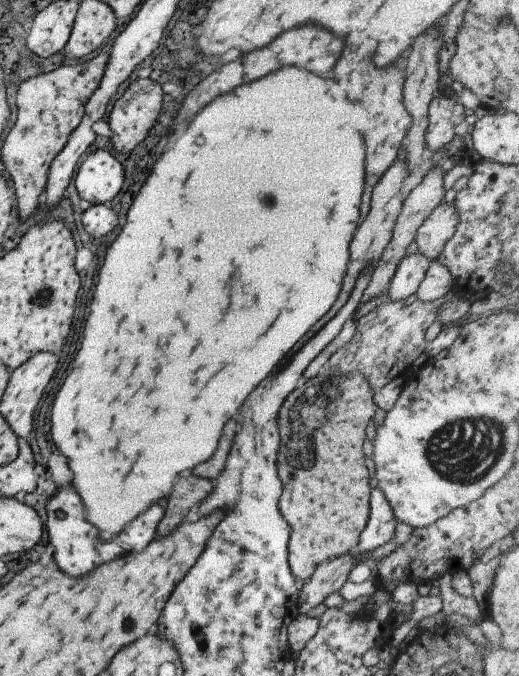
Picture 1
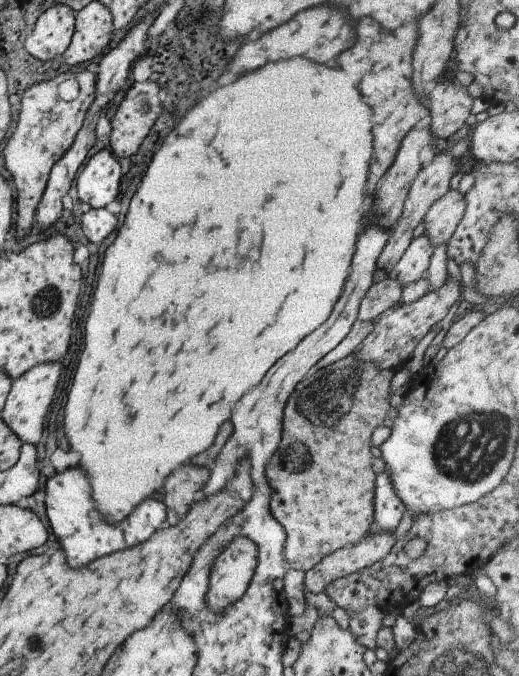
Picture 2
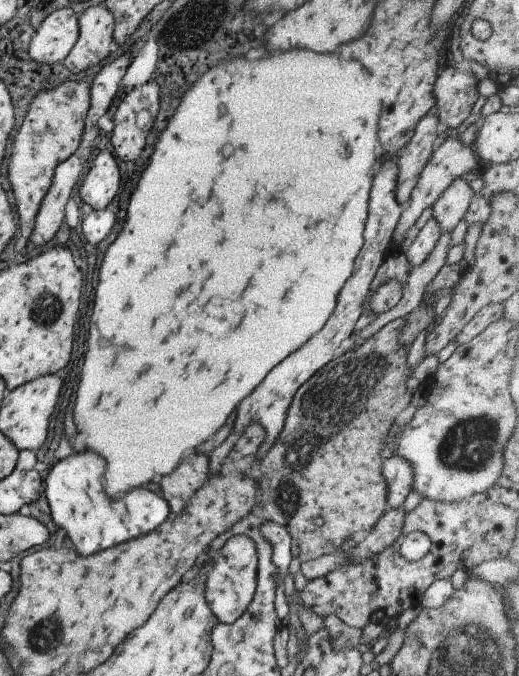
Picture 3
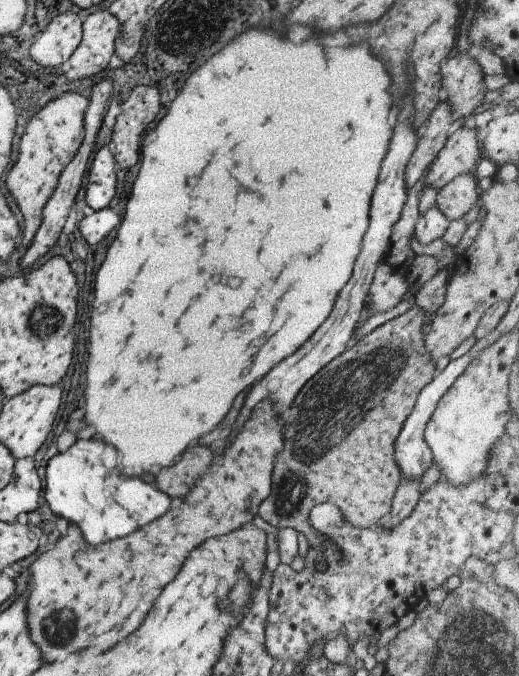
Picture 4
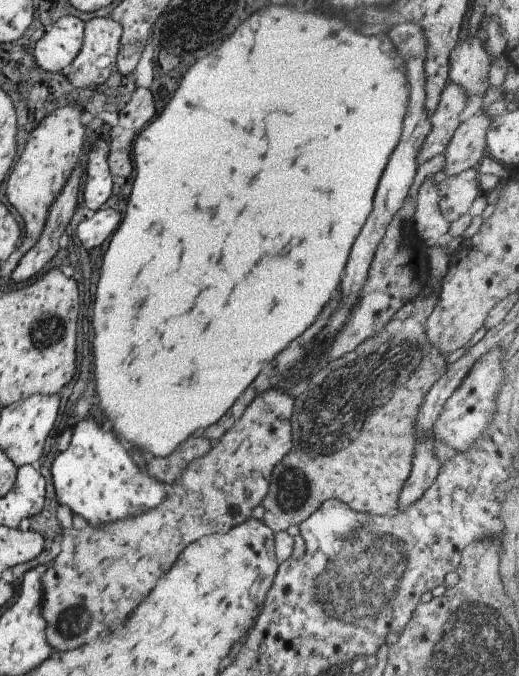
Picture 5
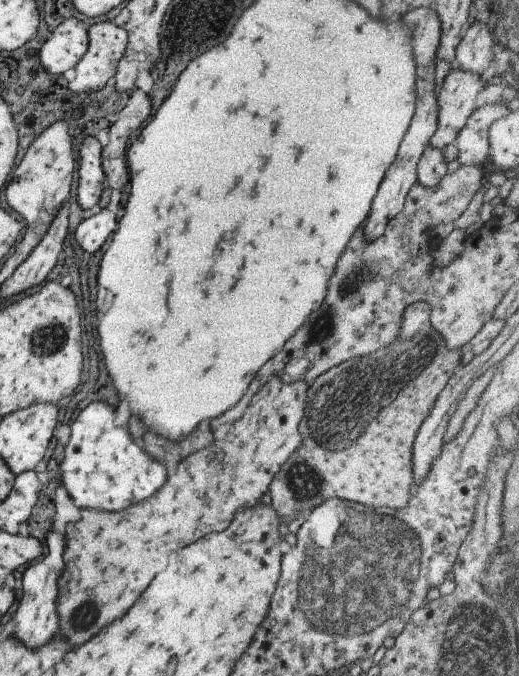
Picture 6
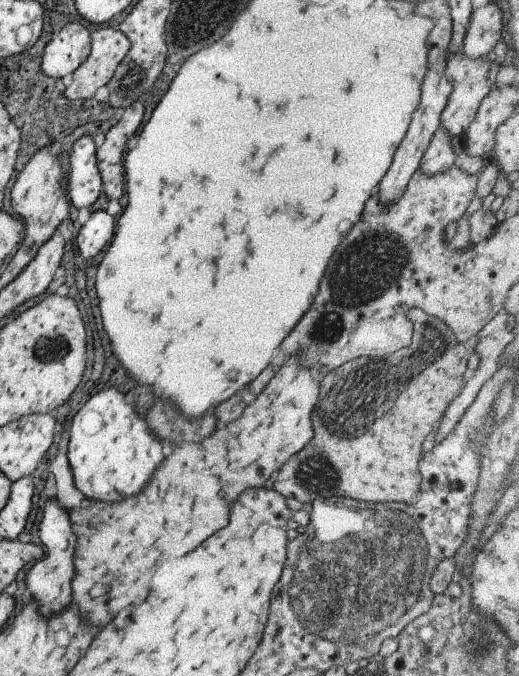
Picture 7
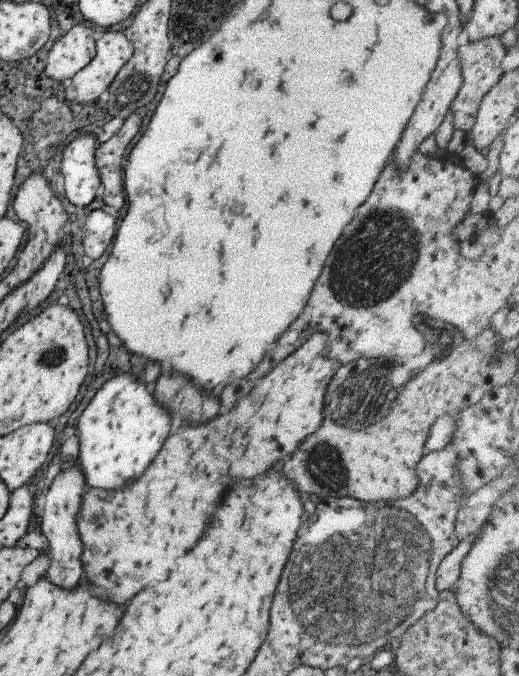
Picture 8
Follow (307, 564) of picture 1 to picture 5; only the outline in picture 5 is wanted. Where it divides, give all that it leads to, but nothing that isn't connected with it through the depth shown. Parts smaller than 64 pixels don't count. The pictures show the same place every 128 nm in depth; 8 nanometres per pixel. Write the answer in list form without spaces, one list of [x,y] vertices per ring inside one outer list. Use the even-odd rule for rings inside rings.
[[[432,292],[428,298],[416,298],[406,303],[386,324],[386,328],[374,335],[374,340],[366,340],[356,350],[348,352],[336,360],[330,360],[328,364],[319,366],[306,380],[303,389],[294,395],[294,414],[291,416],[293,449],[274,467],[271,476],[270,490],[264,497],[263,506],[265,510],[263,523],[274,532],[287,531],[292,525],[304,522],[311,514],[314,514],[328,499],[338,499],[346,503],[354,512],[364,512],[370,515],[398,515],[400,512],[400,492],[411,471],[413,455],[415,454],[416,418],[420,412],[420,406],[424,404],[426,394],[430,392],[432,385],[447,371],[446,355],[438,351],[427,338],[425,322],[434,310],[438,294]]]

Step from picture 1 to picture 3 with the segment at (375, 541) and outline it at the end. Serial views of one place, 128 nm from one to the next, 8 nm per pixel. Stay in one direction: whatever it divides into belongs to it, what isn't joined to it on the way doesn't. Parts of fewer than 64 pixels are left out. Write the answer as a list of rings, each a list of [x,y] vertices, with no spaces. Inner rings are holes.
[[[392,454],[390,458],[384,459],[382,476],[388,484],[388,509],[398,510],[414,488],[414,468],[404,456]]]

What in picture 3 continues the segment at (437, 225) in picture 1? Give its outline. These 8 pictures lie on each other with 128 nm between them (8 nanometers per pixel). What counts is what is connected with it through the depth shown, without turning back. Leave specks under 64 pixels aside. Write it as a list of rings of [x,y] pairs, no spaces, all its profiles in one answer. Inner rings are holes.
[[[462,177],[454,180],[442,193],[442,196],[431,206],[432,216],[440,230],[450,232],[460,222],[473,199],[474,191]]]

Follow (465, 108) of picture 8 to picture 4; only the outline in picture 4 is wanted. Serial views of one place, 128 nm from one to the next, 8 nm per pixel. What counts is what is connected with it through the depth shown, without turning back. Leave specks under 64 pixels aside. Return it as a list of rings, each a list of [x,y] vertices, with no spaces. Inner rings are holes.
[[[445,97],[438,103],[434,112],[421,130],[418,146],[414,149],[405,170],[406,186],[414,186],[426,173],[426,168],[436,160],[438,153],[449,139],[450,125],[455,119],[455,113],[448,105]]]

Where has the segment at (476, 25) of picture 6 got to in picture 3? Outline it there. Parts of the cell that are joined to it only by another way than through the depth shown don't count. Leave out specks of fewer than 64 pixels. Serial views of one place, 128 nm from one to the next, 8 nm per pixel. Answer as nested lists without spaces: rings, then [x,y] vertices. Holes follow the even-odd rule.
[[[442,65],[440,70],[433,88],[438,120],[443,128],[456,128],[470,116],[478,100],[478,80],[472,70],[463,72],[455,65]]]

